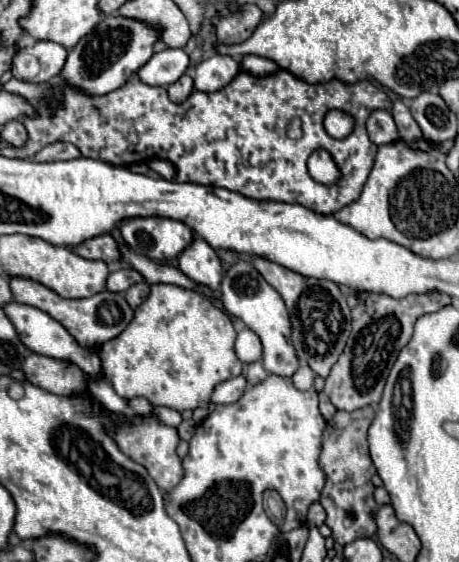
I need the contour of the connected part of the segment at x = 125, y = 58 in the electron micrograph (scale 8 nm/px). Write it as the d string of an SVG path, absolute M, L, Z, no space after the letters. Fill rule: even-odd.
M103 16L99 24L79 40L75 50L69 50L61 78L71 86L89 90L89 94L109 94L153 56L157 40L161 40L161 30L157 26L125 16Z

